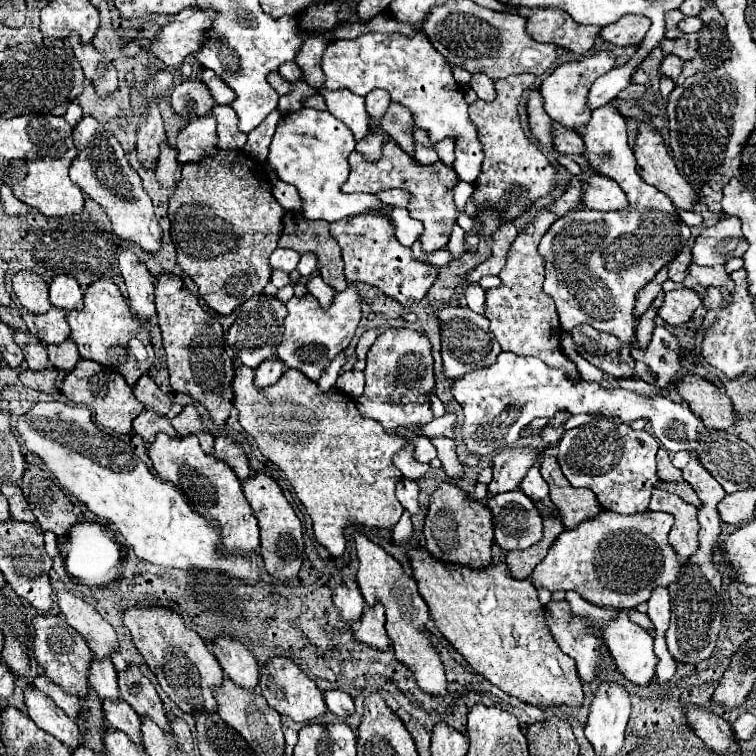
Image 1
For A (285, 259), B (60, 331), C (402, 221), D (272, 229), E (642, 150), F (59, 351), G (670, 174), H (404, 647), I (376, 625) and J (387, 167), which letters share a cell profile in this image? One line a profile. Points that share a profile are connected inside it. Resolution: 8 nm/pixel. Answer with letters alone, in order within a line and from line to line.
A
B
C
D
E G
F
H
I
J

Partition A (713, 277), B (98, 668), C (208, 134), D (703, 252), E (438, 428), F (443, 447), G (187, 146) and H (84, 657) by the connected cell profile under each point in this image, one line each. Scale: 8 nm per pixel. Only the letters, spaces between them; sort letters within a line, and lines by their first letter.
A
B
C G
D
E
F
H

